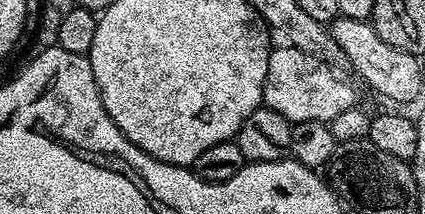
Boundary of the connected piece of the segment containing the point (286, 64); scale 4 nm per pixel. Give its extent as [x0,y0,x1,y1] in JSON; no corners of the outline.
[263,47,356,125]

